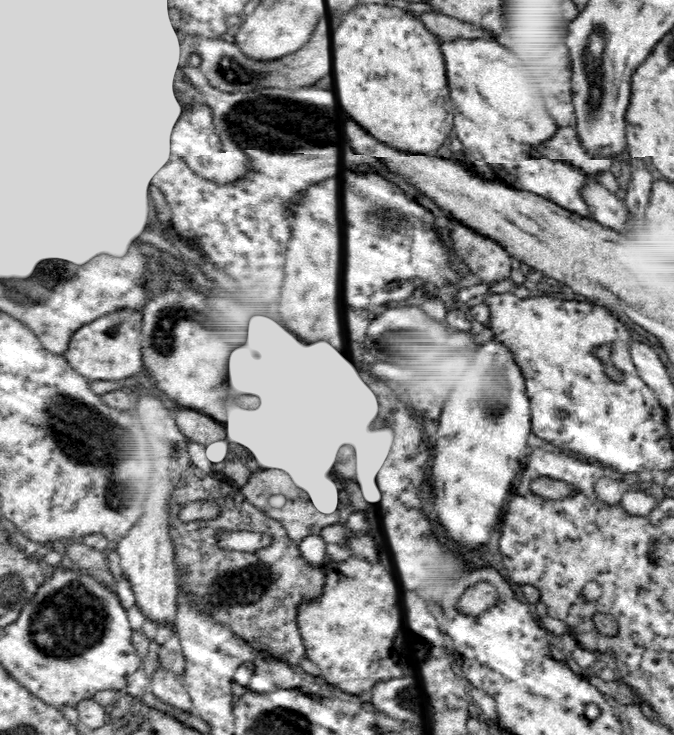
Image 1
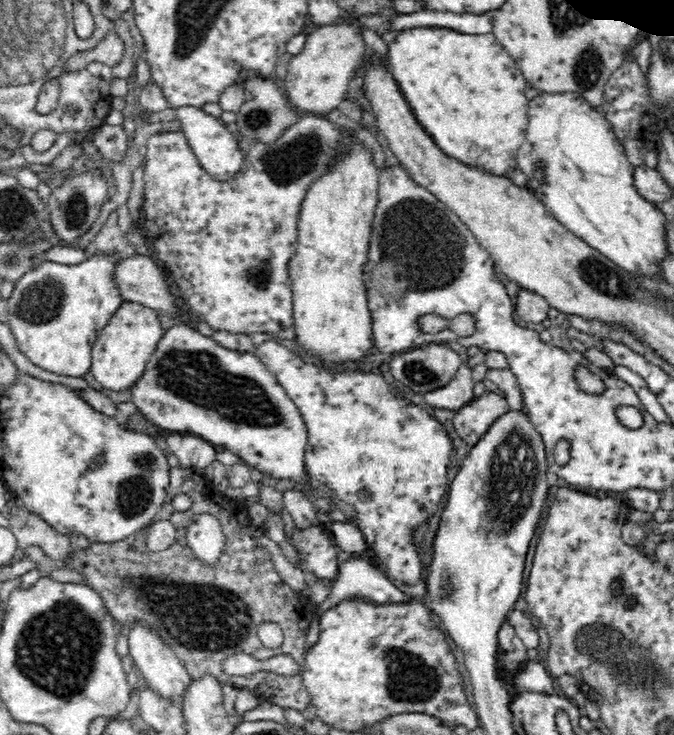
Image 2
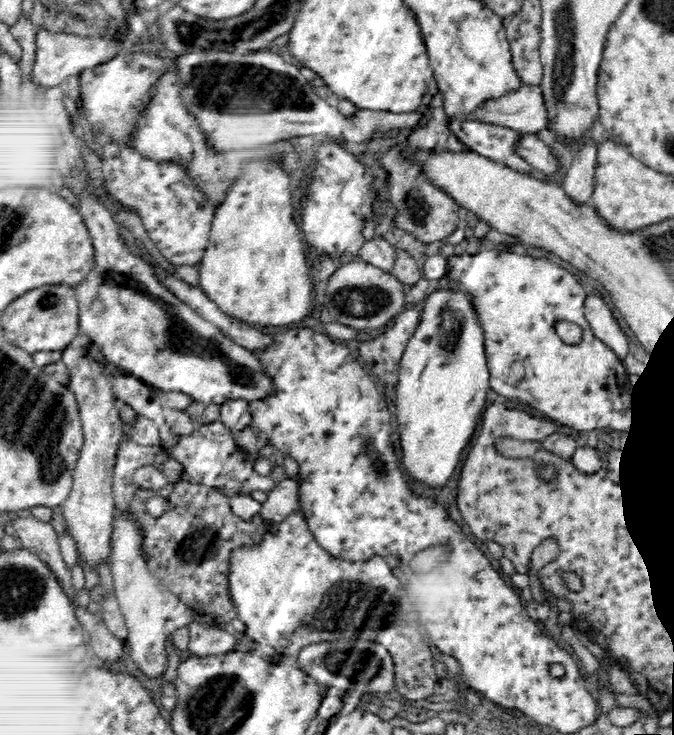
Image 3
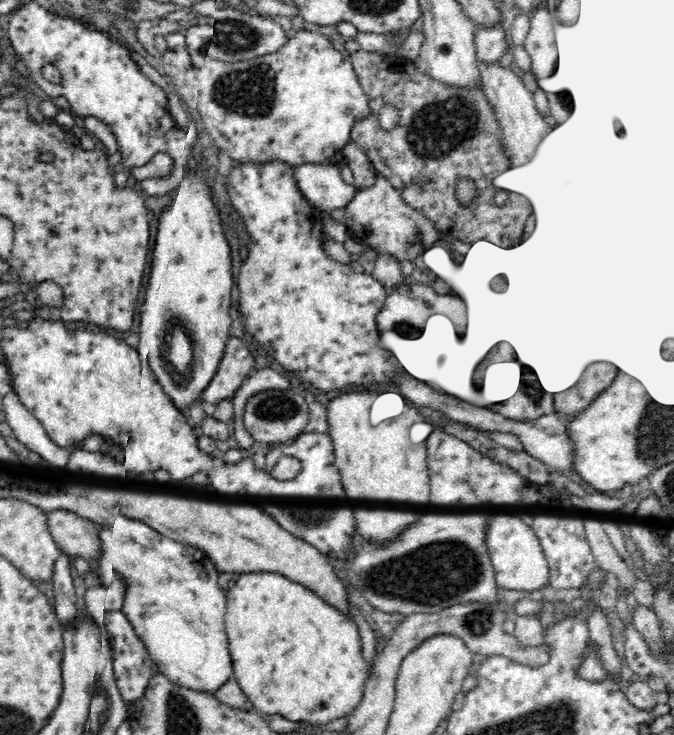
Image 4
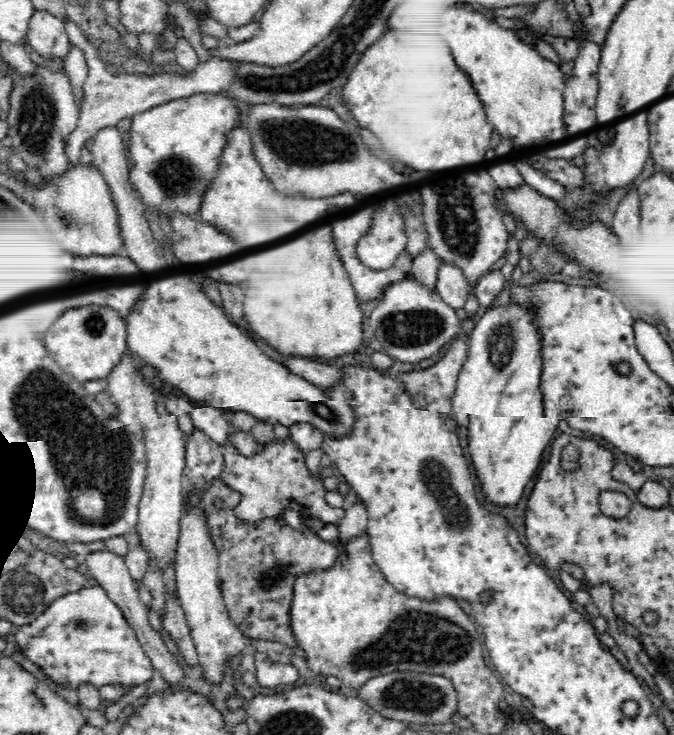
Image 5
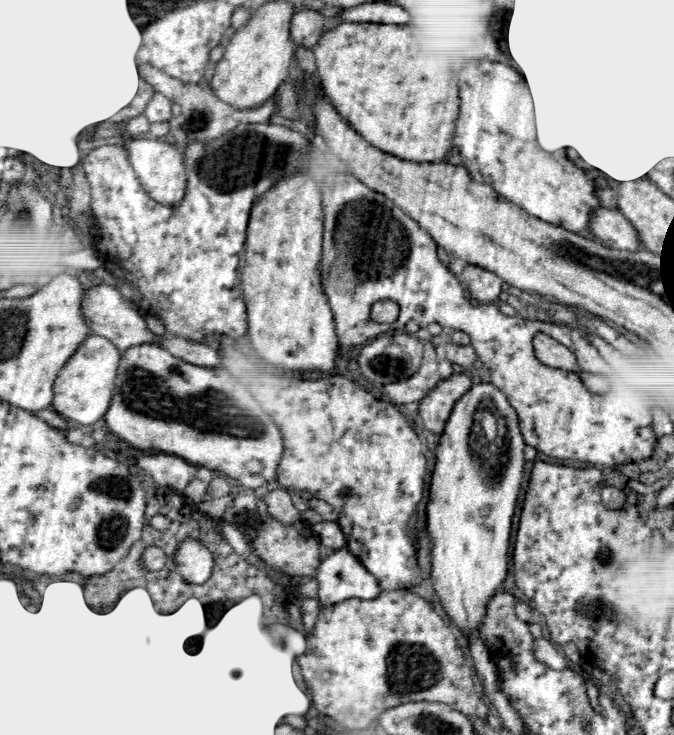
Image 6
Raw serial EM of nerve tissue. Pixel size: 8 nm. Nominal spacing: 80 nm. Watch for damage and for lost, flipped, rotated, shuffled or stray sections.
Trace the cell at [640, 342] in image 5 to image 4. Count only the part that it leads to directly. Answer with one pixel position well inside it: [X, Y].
[30, 433]

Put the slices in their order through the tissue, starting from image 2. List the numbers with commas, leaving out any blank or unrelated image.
2, 6, 4, 1, 3, 5

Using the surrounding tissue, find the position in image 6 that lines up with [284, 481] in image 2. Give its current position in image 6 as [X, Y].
[261, 489]

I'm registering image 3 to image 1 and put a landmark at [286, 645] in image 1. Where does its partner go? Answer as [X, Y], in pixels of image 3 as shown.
[224, 611]

